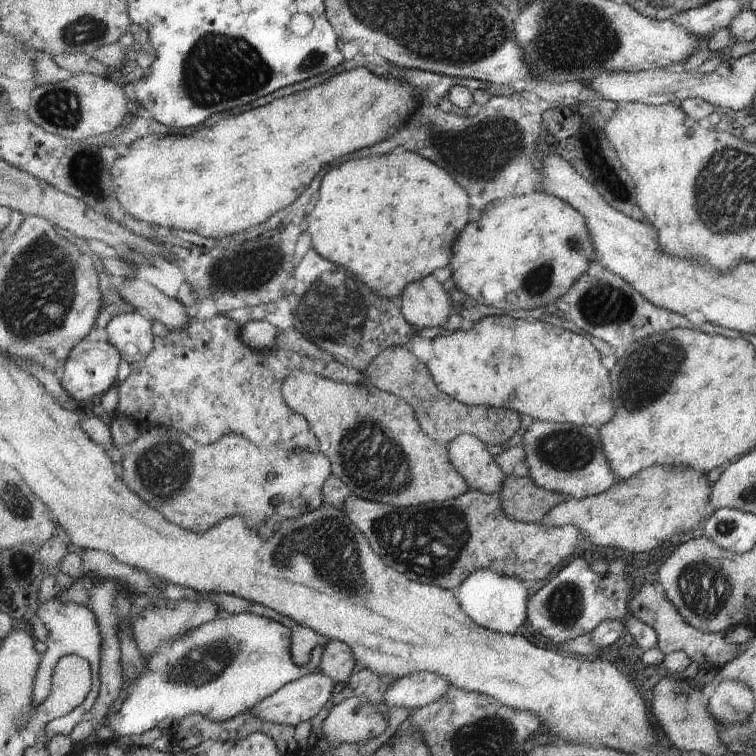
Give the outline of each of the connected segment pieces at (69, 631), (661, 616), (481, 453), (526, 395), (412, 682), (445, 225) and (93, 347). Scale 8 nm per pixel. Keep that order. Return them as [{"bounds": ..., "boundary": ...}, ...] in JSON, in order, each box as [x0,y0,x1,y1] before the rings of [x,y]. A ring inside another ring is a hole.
[{"bounds":[34,597,104,741],"boundary":[[[59,597],[45,601],[39,610],[39,617],[43,620],[45,626],[49,629],[49,638],[46,641],[49,647],[45,653],[42,653],[42,666],[38,673],[37,683],[34,689],[35,706],[44,705],[46,700],[54,692],[54,678],[56,678],[56,666],[62,662],[66,655],[80,655],[90,660],[93,668],[93,689],[89,694],[88,700],[79,706],[73,714],[60,717],[53,720],[46,726],[46,734],[51,741],[56,736],[71,736],[73,730],[78,728],[84,721],[82,716],[87,712],[93,712],[96,702],[102,694],[102,662],[104,662],[104,634],[102,634],[102,622],[98,620],[96,614],[91,608],[76,604],[74,602],[64,602]]]},{"bounds":[628,584,744,669],"boundary":[[[642,584],[640,586],[640,593],[636,596],[633,594],[630,602],[628,602],[628,609],[634,617],[656,631],[659,640],[657,646],[662,654],[667,655],[682,651],[691,658],[691,662],[698,664],[712,662],[714,666],[721,669],[722,666],[728,665],[729,662],[732,662],[734,658],[738,658],[744,652],[741,650],[740,644],[728,644],[724,640],[724,633],[703,633],[688,624],[676,610],[676,607],[667,599],[667,596],[656,592],[656,588],[652,584]]]},{"bounds":[446,433,506,495],"boundary":[[[462,433],[446,445],[450,462],[469,483],[469,490],[482,491],[487,495],[500,493],[506,474],[494,462],[493,455],[488,452],[481,438]]]},{"bounds":[429,315,616,427],"boundary":[[[493,315],[471,323],[464,330],[434,340],[436,356],[429,368],[438,386],[450,398],[468,406],[491,406],[515,410],[535,421],[572,423],[600,427],[612,420],[616,410],[612,402],[610,374],[602,364],[600,352],[588,338],[560,330],[543,321],[518,320],[510,316]]]},{"bounds":[385,672,451,710],"boundary":[[[420,672],[402,677],[388,690],[385,707],[417,710],[442,700],[451,684],[441,674]]]},{"bounds":[308,150,468,298],"boundary":[[[410,150],[346,162],[323,178],[320,194],[322,200],[308,215],[312,247],[324,258],[354,271],[382,298],[400,298],[410,284],[448,267],[457,235],[468,222],[466,190],[437,162]]]},{"bounds":[61,339,123,406],"boundary":[[[85,339],[71,353],[61,381],[77,405],[82,406],[90,400],[97,401],[120,382],[119,372],[123,360],[121,350],[110,341],[92,342]]]}]

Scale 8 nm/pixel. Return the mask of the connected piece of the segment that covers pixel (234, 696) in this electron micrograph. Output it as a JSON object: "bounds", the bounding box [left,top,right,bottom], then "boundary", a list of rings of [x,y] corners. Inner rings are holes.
{"bounds":[106,613,326,737],"boundary":[[[256,613],[221,615],[216,620],[190,630],[176,642],[166,642],[154,656],[148,657],[148,666],[140,674],[139,680],[127,680],[124,692],[112,706],[106,723],[119,737],[142,736],[157,726],[190,716],[206,714],[216,722],[232,721],[258,704],[280,692],[288,684],[308,676],[321,668],[326,647],[318,646],[313,651],[312,660],[306,666],[296,664],[293,655],[294,634],[288,626]]]}

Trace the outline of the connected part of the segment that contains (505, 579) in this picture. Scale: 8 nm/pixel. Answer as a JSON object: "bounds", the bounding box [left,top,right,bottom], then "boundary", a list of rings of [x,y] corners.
{"bounds":[454,570,529,635],"boundary":[[[476,570],[462,582],[462,586],[454,588],[454,594],[458,594],[462,610],[473,619],[474,623],[500,634],[513,635],[527,618],[529,596],[522,581],[512,576],[500,576],[492,570]]]}

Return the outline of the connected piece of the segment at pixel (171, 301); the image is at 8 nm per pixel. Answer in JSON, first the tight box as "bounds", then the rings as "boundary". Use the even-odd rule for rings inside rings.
{"bounds":[118,278,190,330],"boundary":[[[140,278],[120,280],[118,292],[140,310],[148,310],[155,320],[168,325],[171,330],[186,330],[190,314],[179,298],[170,298],[150,282]]]}

